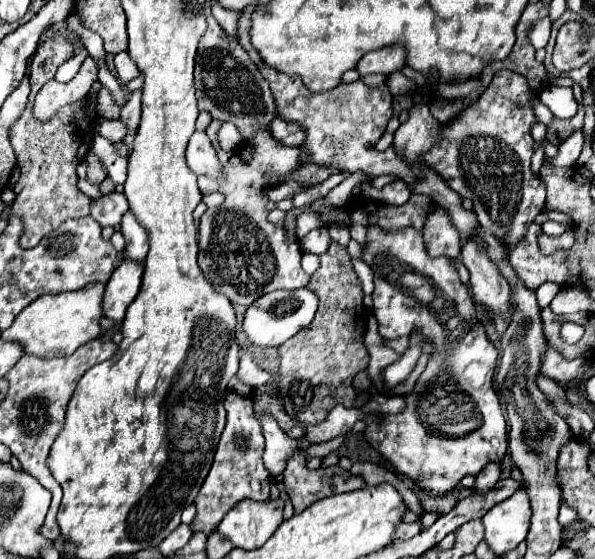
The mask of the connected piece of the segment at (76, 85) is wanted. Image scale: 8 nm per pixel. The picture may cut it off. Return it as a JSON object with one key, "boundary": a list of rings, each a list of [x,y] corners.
{"boundary":[[[87,56],[73,80],[69,80],[67,84],[47,82],[39,90],[37,100],[35,100],[35,108],[33,108],[35,118],[49,120],[59,108],[63,108],[67,104],[85,102],[87,92],[95,80],[97,80],[97,64],[91,56]]]}

